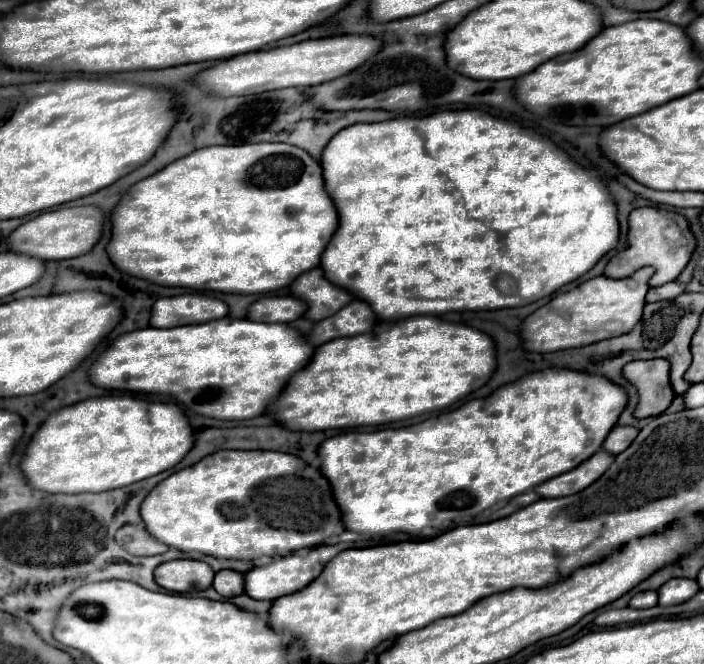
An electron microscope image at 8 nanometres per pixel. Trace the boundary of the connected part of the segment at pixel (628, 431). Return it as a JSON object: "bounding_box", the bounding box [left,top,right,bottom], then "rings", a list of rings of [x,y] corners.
{"bounding_box":[603,427,637,455],"rings":[[[613,427],[611,433],[607,435],[607,439],[603,441],[603,447],[607,453],[611,455],[617,455],[619,451],[625,451],[629,445],[631,445],[631,439],[635,439],[637,435],[637,429],[633,427]]]}

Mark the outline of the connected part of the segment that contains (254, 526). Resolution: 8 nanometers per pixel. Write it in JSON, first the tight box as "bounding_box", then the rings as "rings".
{"bounding_box":[141,451,343,559],"rings":[[[217,451],[199,463],[185,467],[161,483],[141,503],[145,529],[167,547],[197,551],[219,559],[257,559],[261,555],[287,555],[297,549],[315,547],[331,535],[343,533],[341,513],[331,495],[329,481],[319,469],[309,467],[295,455],[277,451]]]}

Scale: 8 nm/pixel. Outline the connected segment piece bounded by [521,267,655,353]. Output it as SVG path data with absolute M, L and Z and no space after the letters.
M643 267L625 279L611 279L599 275L567 293L557 295L523 321L521 333L525 349L537 353L551 353L591 345L631 331L643 317L645 295L651 289L649 279L653 271L655 271L653 267Z

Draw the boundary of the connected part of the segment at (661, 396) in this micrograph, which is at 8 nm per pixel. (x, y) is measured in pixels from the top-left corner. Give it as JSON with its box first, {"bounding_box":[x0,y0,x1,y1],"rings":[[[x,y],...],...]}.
{"bounding_box":[623,359,675,419],"rings":[[[665,359],[631,361],[623,367],[623,377],[639,393],[639,403],[633,411],[637,419],[663,413],[675,397],[669,385],[669,363]]]}

